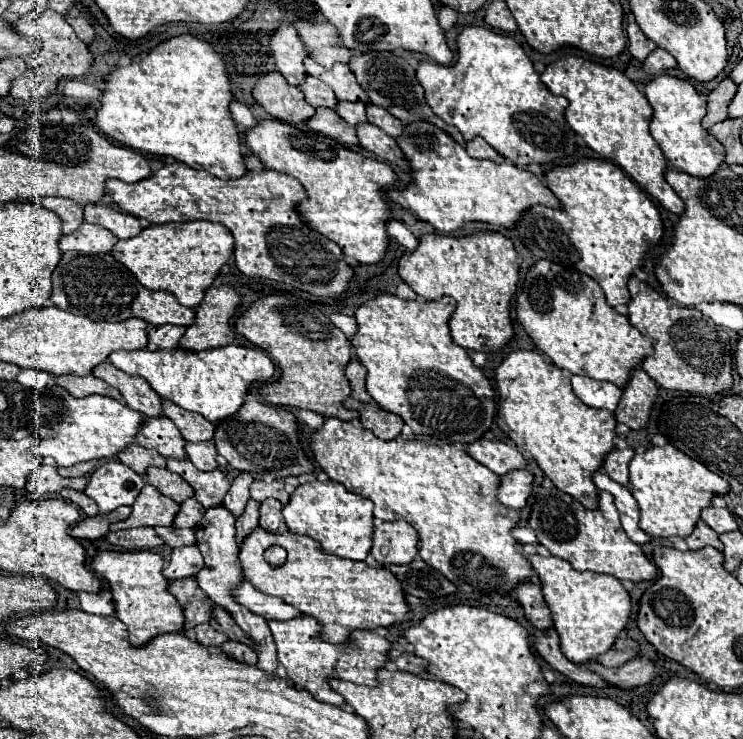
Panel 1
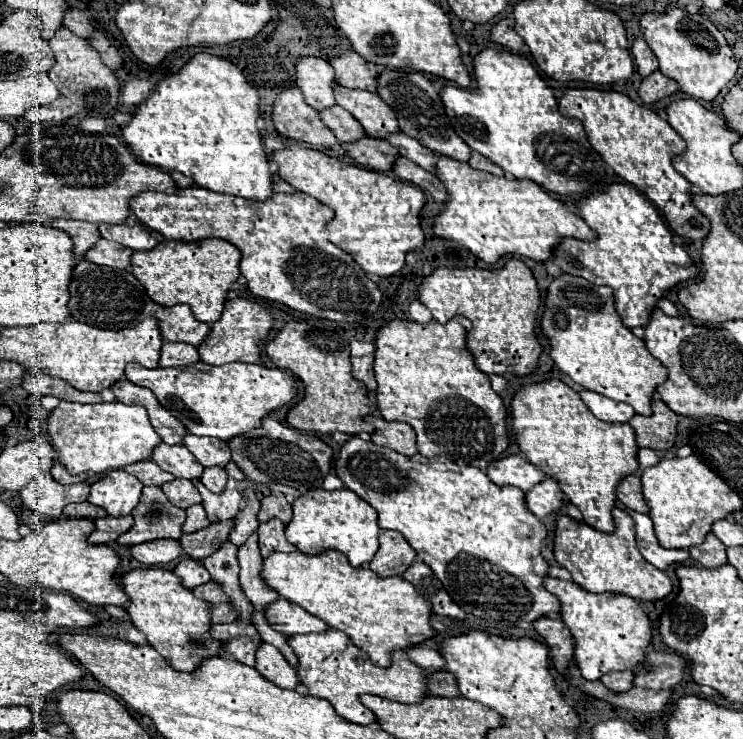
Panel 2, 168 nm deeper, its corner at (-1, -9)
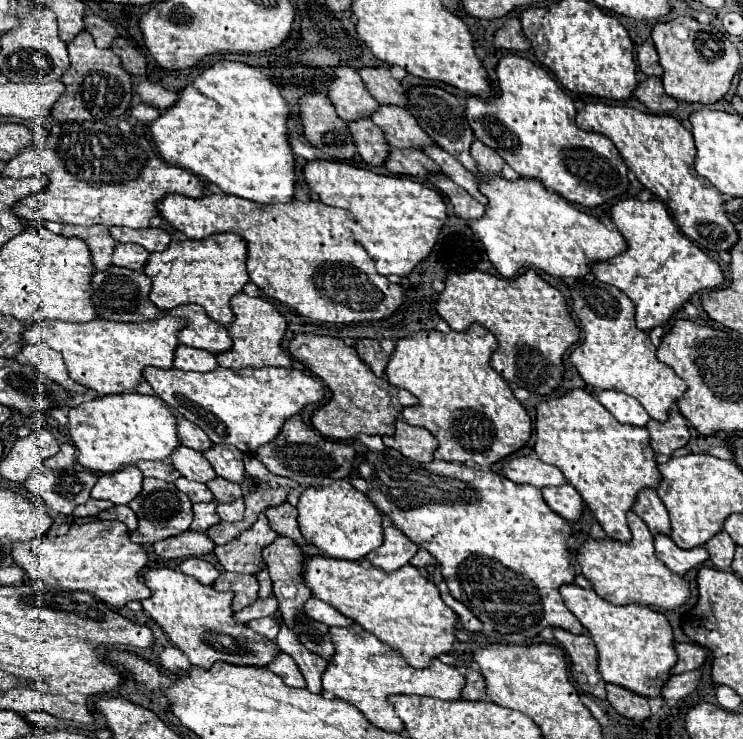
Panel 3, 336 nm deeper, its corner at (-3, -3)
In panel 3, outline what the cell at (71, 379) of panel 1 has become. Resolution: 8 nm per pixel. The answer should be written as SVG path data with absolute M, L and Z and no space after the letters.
M24 344L22 350L18 352L16 360L20 364L36 366L40 374L52 378L54 382L58 382L62 388L66 388L70 392L84 392L86 390L82 384L78 384L76 380L70 378L60 352L48 348L46 344Z

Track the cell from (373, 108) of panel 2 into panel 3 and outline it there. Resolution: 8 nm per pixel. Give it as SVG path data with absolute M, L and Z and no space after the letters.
M380 106L370 118L382 128L392 148L422 150L424 146L436 146L436 142L418 126L416 118L412 118L404 108Z

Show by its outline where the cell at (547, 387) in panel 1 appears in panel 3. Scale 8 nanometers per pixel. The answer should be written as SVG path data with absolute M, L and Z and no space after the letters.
M572 390L560 398L540 402L536 412L534 452L538 458L562 470L610 538L628 542L632 534L626 512L632 510L640 490L658 488L662 480L648 430L620 424L586 390Z

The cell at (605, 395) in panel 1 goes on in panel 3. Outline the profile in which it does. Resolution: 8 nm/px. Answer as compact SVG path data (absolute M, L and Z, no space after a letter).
M602 390L596 392L596 400L622 424L630 424L630 426L640 426L644 428L650 420L648 412L642 408L640 402L636 402L634 398L622 394L622 392L614 392L614 390Z

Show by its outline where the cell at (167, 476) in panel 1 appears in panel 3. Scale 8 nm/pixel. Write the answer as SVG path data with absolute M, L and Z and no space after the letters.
M178 478L174 484L176 484L176 488L178 488L180 492L184 492L192 502L214 502L214 496L212 496L212 492L206 488L206 484L192 482L192 480L186 480L186 478Z

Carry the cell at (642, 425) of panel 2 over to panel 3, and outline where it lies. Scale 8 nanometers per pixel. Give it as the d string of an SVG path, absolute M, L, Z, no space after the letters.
M676 410L670 412L668 422L660 424L656 420L650 420L646 428L650 432L650 446L654 448L656 454L672 456L674 450L686 446L690 440L688 420L684 420L684 416L678 414Z

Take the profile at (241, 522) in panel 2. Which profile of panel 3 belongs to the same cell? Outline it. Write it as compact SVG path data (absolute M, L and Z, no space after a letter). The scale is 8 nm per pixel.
M262 514L252 528L236 536L232 542L218 546L214 550L218 562L228 572L240 572L240 574L254 574L260 568L266 568L262 550L266 544L276 538L276 532L268 526L268 518Z

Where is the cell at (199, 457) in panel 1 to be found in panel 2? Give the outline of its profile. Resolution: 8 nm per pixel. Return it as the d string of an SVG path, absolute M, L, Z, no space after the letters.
M210 466L210 468L204 468L204 474L202 474L202 484L212 490L212 492L222 492L224 486L226 486L226 472L224 468L218 468L218 466Z

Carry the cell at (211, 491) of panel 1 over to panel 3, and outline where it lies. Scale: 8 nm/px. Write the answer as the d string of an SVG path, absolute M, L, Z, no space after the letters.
M234 500L232 504L218 504L216 512L226 522L240 522L244 518L244 500Z

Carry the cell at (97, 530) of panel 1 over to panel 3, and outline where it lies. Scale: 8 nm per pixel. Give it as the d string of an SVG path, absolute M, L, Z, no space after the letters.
M114 506L114 508L110 508L110 510L100 512L98 518L102 518L102 520L120 520L120 522L124 522L130 530L134 530L134 528L138 526L136 514L134 514L128 506Z

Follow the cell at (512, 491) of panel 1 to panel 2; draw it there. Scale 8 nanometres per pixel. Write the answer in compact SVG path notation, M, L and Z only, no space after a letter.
M544 478L542 482L538 482L538 486L534 486L532 490L526 492L524 500L526 500L526 508L530 512L534 512L538 518L544 518L546 514L560 508L562 492L552 478Z

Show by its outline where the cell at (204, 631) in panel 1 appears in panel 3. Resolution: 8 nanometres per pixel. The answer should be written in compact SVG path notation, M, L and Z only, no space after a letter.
M272 594L272 596L268 596L266 600L256 600L252 606L236 612L234 618L236 618L238 622L244 622L244 624L246 624L248 620L254 620L254 618L272 616L276 610L278 610L278 600L276 600L276 596Z

